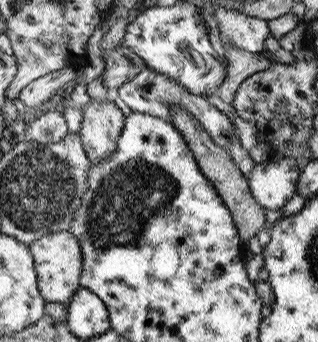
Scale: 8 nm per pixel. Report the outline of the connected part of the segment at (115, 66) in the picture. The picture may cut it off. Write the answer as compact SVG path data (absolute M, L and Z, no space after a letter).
M127 44L117 45L115 50L107 51L103 57L108 63L103 74L107 90L117 91L123 84L133 81L146 67L146 62L127 47Z

